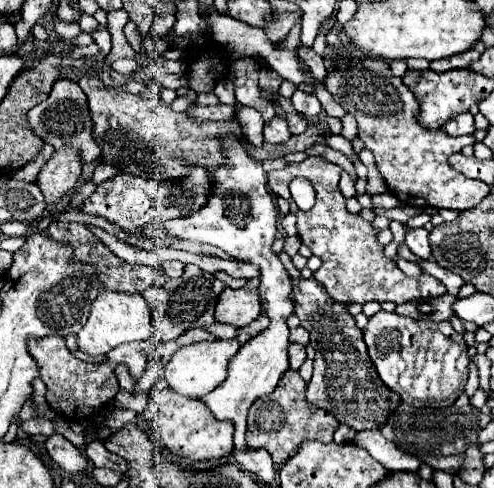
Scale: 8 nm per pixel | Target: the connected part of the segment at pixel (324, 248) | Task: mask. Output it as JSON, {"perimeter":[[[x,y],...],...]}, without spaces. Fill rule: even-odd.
{"perimeter":[[[311,156],[305,158],[303,162],[287,164],[283,170],[273,170],[267,174],[267,182],[273,194],[285,198],[291,204],[291,212],[297,216],[297,234],[301,242],[309,246],[311,252],[323,260],[323,266],[313,274],[313,278],[319,284],[323,284],[329,296],[339,304],[353,304],[353,302],[365,304],[365,302],[385,302],[385,300],[395,304],[405,304],[417,298],[443,296],[447,290],[437,278],[429,274],[421,274],[417,278],[405,276],[395,266],[393,260],[385,258],[383,246],[377,242],[377,230],[373,228],[373,224],[365,222],[361,216],[347,212],[345,198],[337,188],[339,178],[341,178],[339,166],[331,164],[321,156]],[[297,176],[307,178],[315,188],[317,202],[309,212],[299,210],[297,204],[291,200],[289,184]]]}

